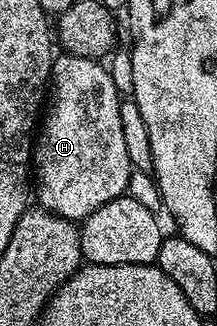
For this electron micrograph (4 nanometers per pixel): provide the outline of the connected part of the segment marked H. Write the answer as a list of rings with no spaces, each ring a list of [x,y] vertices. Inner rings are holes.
[[[67,52],[53,61],[50,79],[52,107],[49,110],[47,107],[34,138],[32,162],[35,181],[36,178],[40,181],[39,205],[77,224],[89,218],[102,204],[125,197],[133,172],[130,156],[126,156],[126,139],[122,137],[122,94],[116,91],[116,82],[104,64],[95,58],[83,58]]]

